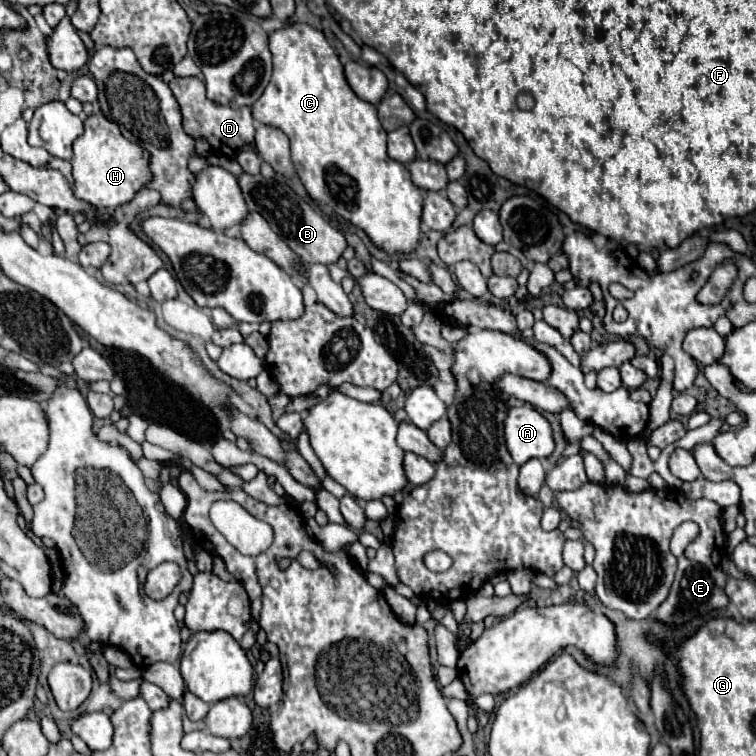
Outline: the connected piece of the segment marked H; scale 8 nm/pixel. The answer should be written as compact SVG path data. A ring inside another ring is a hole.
M98 109L84 119L84 133L74 141L72 175L74 193L78 199L92 203L98 209L116 209L130 203L134 195L150 181L150 153L140 145L128 141L116 121L104 117Z

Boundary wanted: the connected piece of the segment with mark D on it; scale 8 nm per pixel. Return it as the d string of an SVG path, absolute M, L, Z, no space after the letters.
M174 77L168 87L172 89L184 117L184 131L194 139L210 143L214 155L226 155L234 159L240 151L254 149L254 117L248 107L222 107L206 99L204 81L198 77Z

